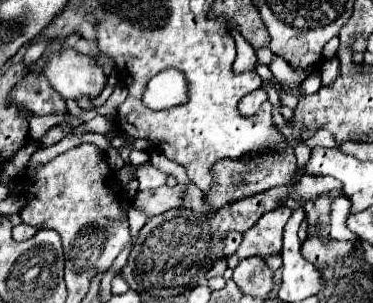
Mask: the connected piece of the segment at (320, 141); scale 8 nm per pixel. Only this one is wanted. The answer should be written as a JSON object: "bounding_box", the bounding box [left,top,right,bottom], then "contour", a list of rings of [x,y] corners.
{"bounding_box":[304,129,339,149],"contour":[[[319,129],[311,135],[304,143],[311,149],[315,146],[324,148],[338,148],[339,144],[335,140],[333,134],[326,129]]]}

